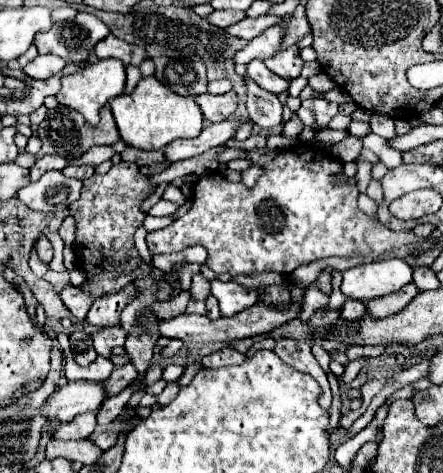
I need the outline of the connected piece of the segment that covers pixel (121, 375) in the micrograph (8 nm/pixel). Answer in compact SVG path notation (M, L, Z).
M133 364L115 366L113 372L111 372L111 376L101 382L101 384L105 384L105 386L103 386L103 388L105 388L105 394L107 394L105 398L117 396L121 390L125 390L125 388L135 380L135 376L137 376L137 370L135 370Z

